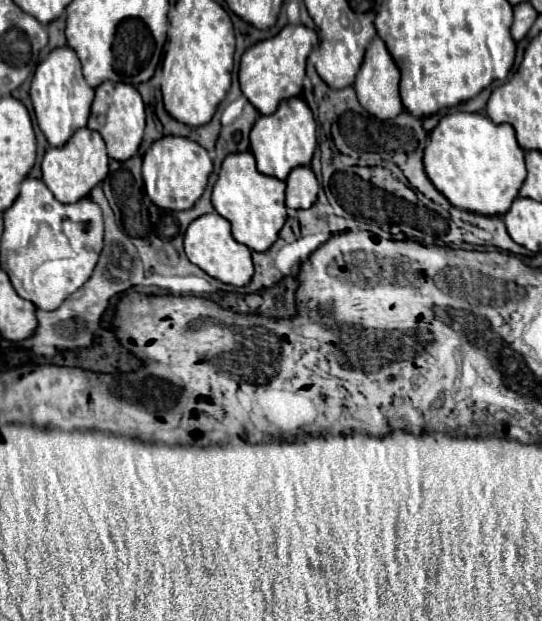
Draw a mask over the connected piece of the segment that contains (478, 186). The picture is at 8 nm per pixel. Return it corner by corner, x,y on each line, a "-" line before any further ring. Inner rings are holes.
449,113
445,115
437,127
429,133
429,143
423,153
423,165
425,173
435,185
437,191
441,191
451,205
461,207
465,211
481,213
481,215
503,215
509,211
513,199
519,193
521,183
525,181
525,151
517,145
515,133
511,125
497,125
489,121
487,115
481,113

